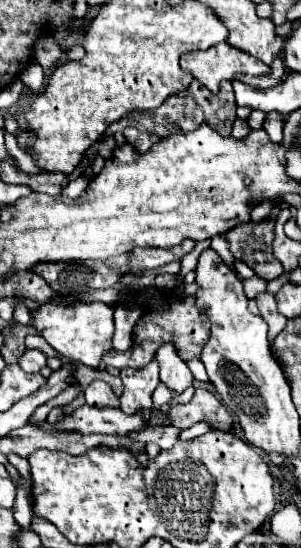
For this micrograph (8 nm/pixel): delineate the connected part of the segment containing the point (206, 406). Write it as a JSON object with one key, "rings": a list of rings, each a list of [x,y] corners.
{"rings":[[[198,388],[190,402],[172,406],[168,412],[168,418],[170,418],[170,424],[178,428],[188,428],[200,420],[206,420],[218,430],[230,430],[234,422],[232,414],[220,404],[220,400],[204,388]]]}

